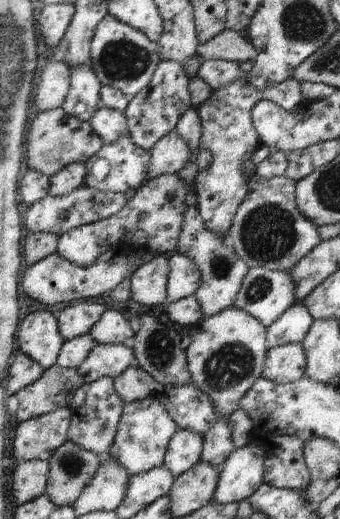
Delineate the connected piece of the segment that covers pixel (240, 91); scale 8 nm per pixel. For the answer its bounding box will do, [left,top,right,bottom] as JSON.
[193,72,303,238]

